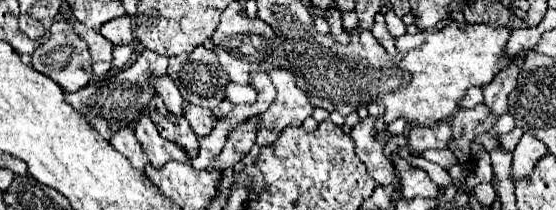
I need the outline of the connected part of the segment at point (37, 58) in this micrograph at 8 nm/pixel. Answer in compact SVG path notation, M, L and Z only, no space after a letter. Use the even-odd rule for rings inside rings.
M57 21L51 25L51 37L35 49L35 53L31 55L31 65L39 73L51 77L55 83L63 87L63 91L69 93L79 91L91 79L91 57L87 51L87 43L83 43L83 39L69 27L67 21Z

